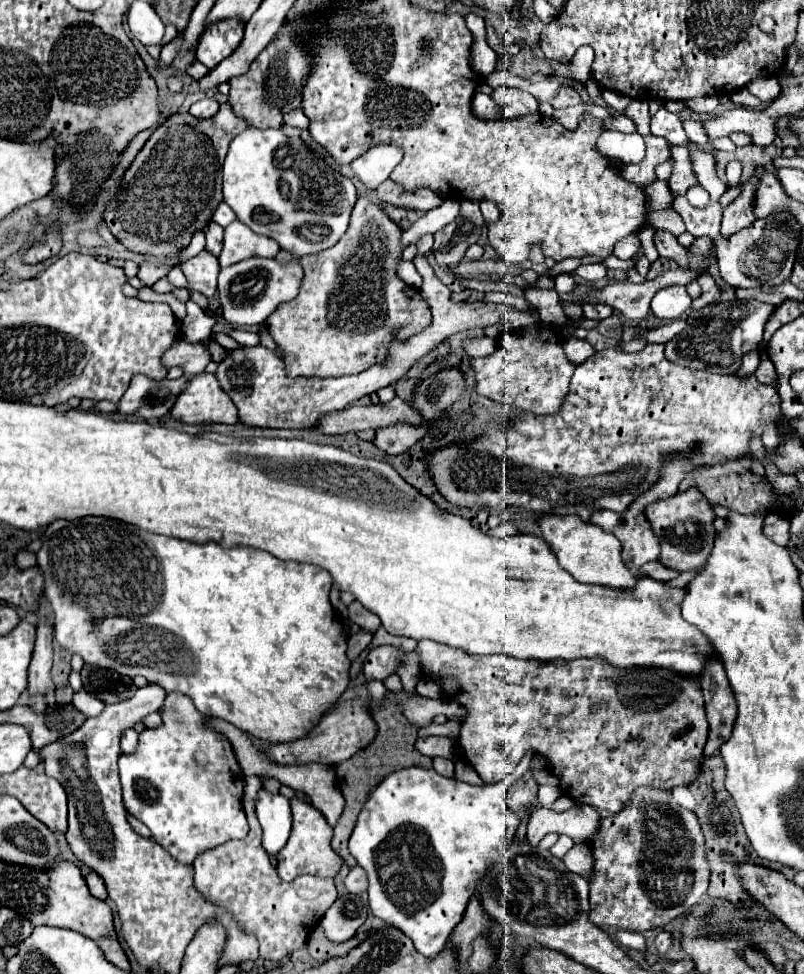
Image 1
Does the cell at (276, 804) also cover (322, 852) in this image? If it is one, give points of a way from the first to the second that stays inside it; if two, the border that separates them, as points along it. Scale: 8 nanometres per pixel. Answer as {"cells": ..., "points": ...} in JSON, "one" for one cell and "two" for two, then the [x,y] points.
{"cells":"two","points":[[277,856],[277,854],[284,848],[284,845],[286,845],[286,843],[288,842],[292,830],[293,817],[289,801]]}

